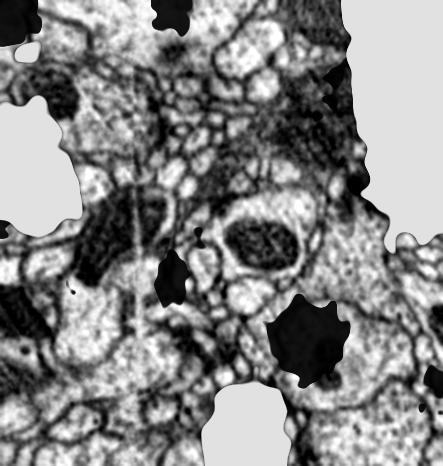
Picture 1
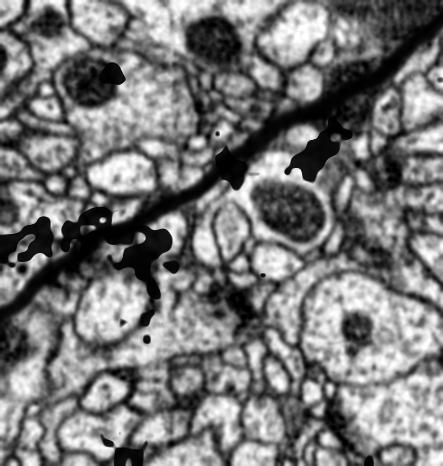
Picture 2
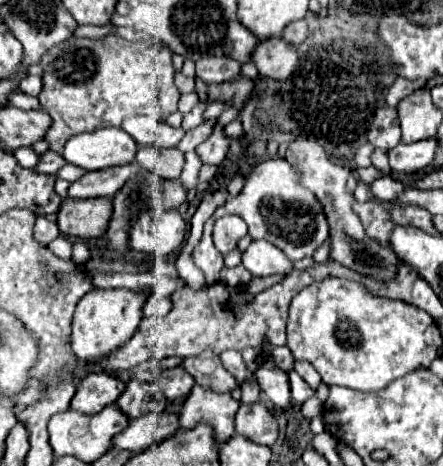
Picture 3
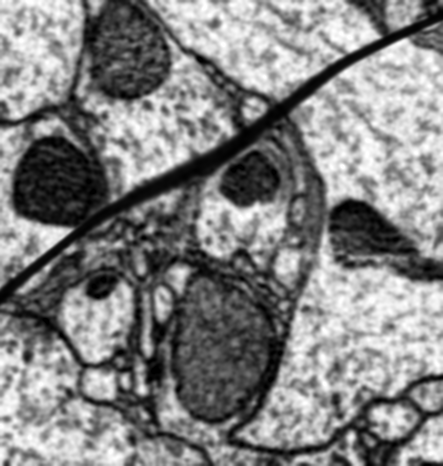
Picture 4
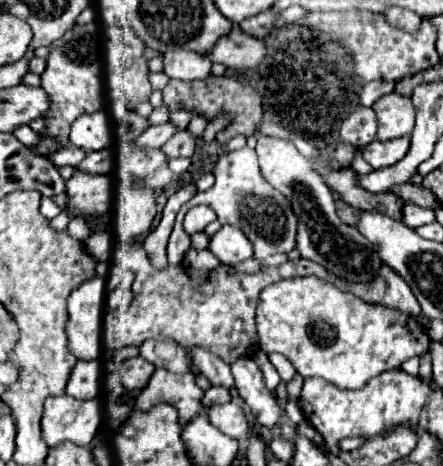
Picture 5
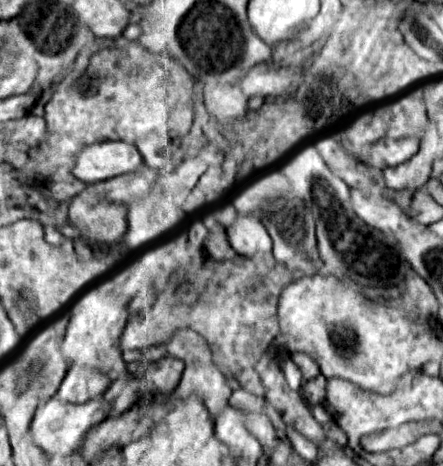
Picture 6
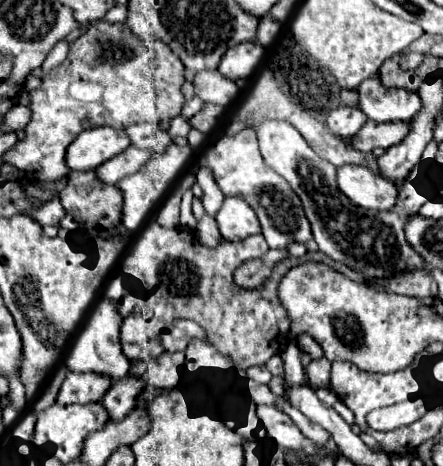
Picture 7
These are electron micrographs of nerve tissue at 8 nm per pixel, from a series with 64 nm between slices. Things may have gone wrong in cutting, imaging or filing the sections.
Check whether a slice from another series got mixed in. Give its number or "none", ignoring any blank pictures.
4

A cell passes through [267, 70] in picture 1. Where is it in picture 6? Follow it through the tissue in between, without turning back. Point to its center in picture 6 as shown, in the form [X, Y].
[268, 79]

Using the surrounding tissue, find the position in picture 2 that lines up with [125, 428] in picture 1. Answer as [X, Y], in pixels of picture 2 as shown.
[153, 395]

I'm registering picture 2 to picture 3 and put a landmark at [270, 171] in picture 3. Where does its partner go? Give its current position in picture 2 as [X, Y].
[268, 160]

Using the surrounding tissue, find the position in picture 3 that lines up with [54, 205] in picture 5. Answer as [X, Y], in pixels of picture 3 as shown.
[51, 225]

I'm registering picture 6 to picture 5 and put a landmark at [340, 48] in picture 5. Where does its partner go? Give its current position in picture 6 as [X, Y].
[372, 71]

